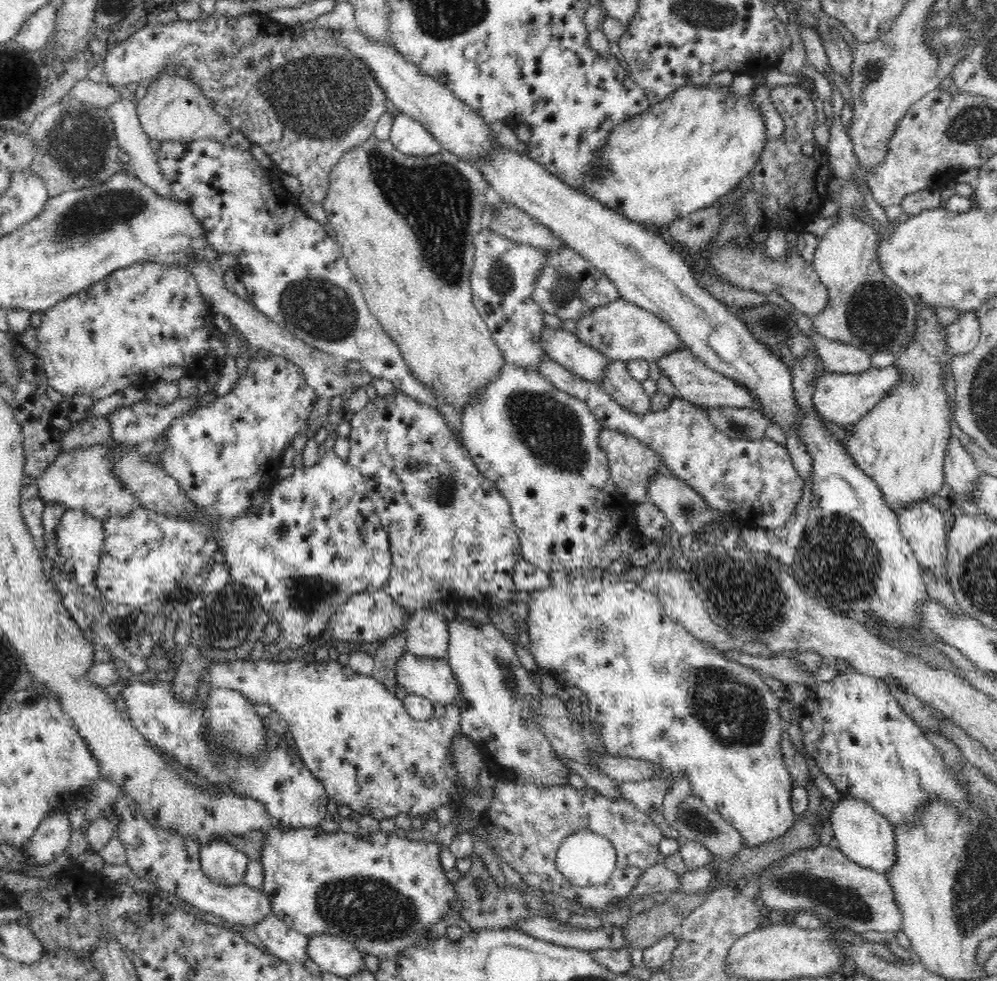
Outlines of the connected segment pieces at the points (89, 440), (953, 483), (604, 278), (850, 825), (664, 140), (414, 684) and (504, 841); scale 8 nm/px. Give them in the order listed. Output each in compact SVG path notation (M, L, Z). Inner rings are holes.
M108 415L90 417L64 434L60 453L110 443L112 441L110 434L112 434L112 427L110 427Z
M950 436L944 463L945 480L955 492L959 504L968 504L971 492L977 485L979 469L959 439Z
M566 246L564 249L542 250L543 254L547 256L548 266L536 277L533 298L548 314L580 320L587 309L599 308L621 298L616 285L608 276L597 270L588 260L579 256L574 249Z
M850 796L843 797L834 804L829 819L834 832L834 845L852 862L880 873L886 873L894 866L897 857L894 827L871 804Z
M715 85L683 86L643 113L620 122L608 135L601 157L595 162L595 172L583 176L581 192L646 228L668 227L676 218L684 218L734 195L736 186L761 157L767 134L762 114L751 103L751 93L736 96L728 89Z
M406 652L396 662L396 681L402 684L407 694L426 697L435 705L450 705L460 701L462 689L445 659L419 657Z
M499 780L496 789L490 790L489 809L483 819L489 841L495 850L523 880L532 887L564 896L575 904L580 904L588 911L595 910L602 914L608 906L616 906L624 902L638 880L642 878L647 868L656 864L656 858L660 854L660 841L663 837L661 828L641 810L638 810L630 801L624 798L609 799L594 789L580 791L570 785L562 787L536 787L534 784L516 785L512 781ZM578 831L590 831L609 838L617 853L616 870L614 870L610 880L604 884L597 884L596 887L576 887L566 880L566 877L556 866L556 856L559 847L564 843L564 838Z

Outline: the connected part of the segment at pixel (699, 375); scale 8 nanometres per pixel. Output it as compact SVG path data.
M688 348L672 350L670 354L664 354L657 362L662 374L666 374L672 380L672 384L677 390L677 396L691 402L694 406L701 408L721 406L751 408L762 413L762 405L758 403L758 399L752 395L752 391L748 387L736 383L736 380L732 378L724 377L724 374L711 370Z

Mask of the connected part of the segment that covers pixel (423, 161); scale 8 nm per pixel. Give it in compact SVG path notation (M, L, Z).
M372 135L368 140L364 140L358 148L346 152L340 158L340 162L336 162L336 166L332 168L332 174L328 176L328 194L325 195L322 202L324 212L336 231L336 238L342 246L344 257L347 259L354 277L360 283L371 313L379 320L386 334L396 343L412 375L428 388L435 390L438 398L449 402L449 405L460 414L464 410L464 406L468 406L468 402L472 402L486 390L488 382L500 377L502 368L505 366L505 357L500 347L496 344L486 321L482 319L474 305L470 286L476 253L475 239L484 228L484 210L487 206L484 194L487 186L487 180L478 167L468 161L458 159L454 153L444 148L440 153L429 157L415 157L396 150L390 139L382 141Z

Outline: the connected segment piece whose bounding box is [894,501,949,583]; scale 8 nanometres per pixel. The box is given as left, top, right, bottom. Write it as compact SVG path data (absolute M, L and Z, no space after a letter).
M928 501L894 512L896 513L902 536L910 543L913 553L921 566L929 572L932 578L943 578L949 583L948 573L946 573L948 530L946 530L944 514Z

